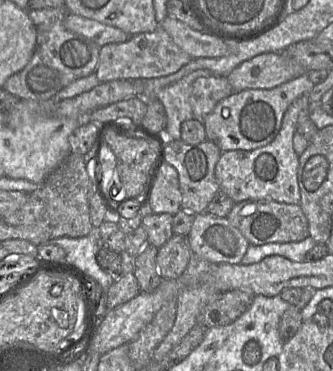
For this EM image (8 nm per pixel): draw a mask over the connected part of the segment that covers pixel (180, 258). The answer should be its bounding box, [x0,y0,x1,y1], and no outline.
[156,234,191,279]

